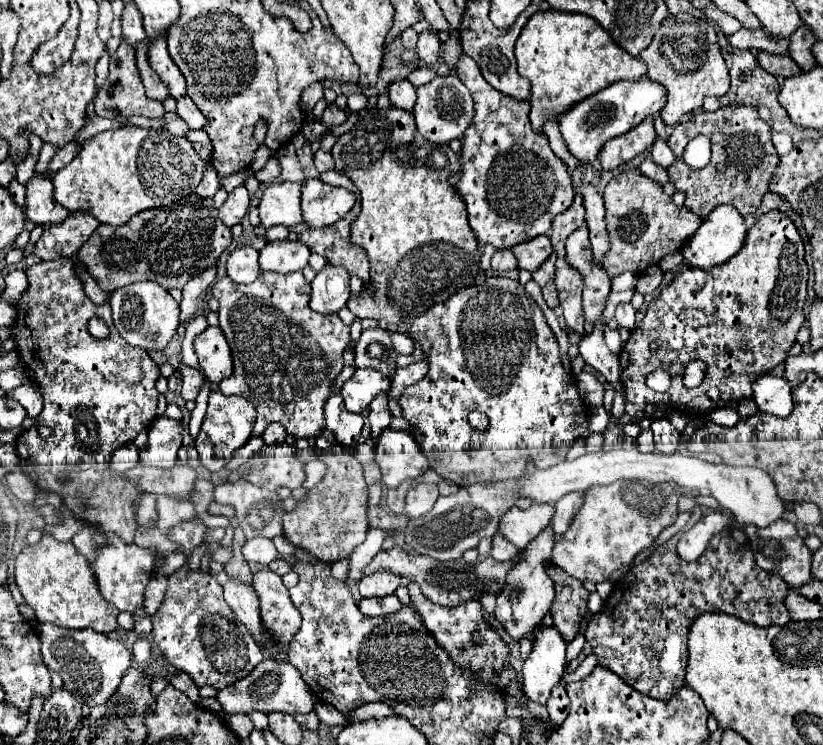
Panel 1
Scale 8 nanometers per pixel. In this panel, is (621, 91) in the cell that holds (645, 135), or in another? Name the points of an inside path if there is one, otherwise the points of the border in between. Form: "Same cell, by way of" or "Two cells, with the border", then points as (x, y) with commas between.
Two cells, with the border (598, 157), (600, 150), (608, 140), (627, 135), (629, 131), (632, 131), (632, 128), (639, 127), (647, 117), (654, 117)

